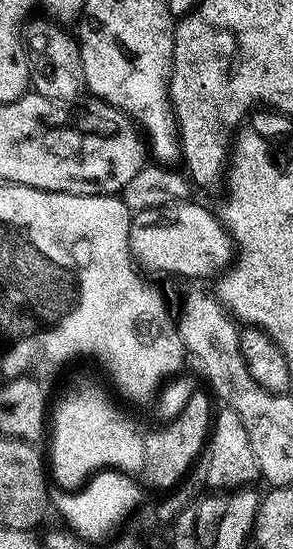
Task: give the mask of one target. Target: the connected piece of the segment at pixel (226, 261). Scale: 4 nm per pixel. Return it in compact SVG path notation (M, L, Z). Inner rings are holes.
M195 200L138 211L129 228L131 257L144 271L156 270L159 274L176 274L179 278L214 279L231 265L233 243L222 221L212 211L211 214Z

